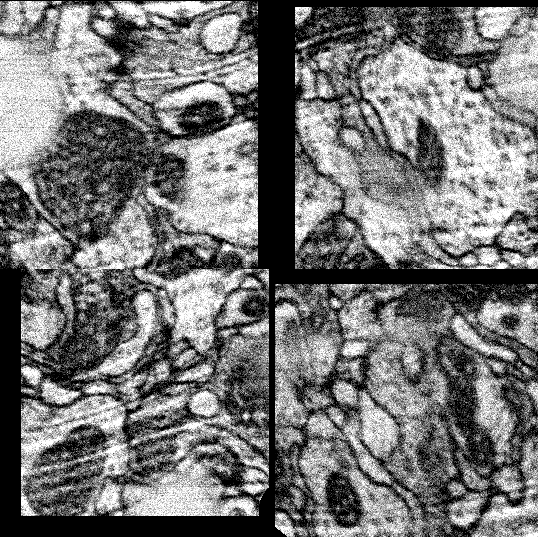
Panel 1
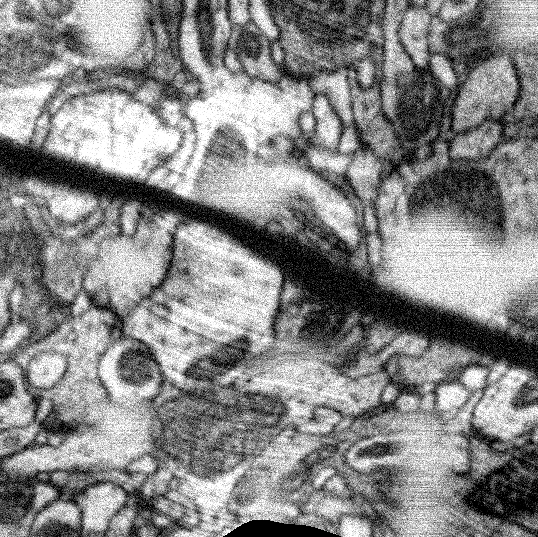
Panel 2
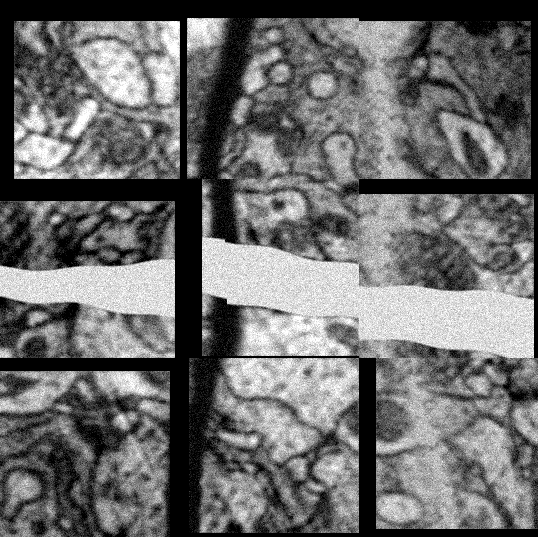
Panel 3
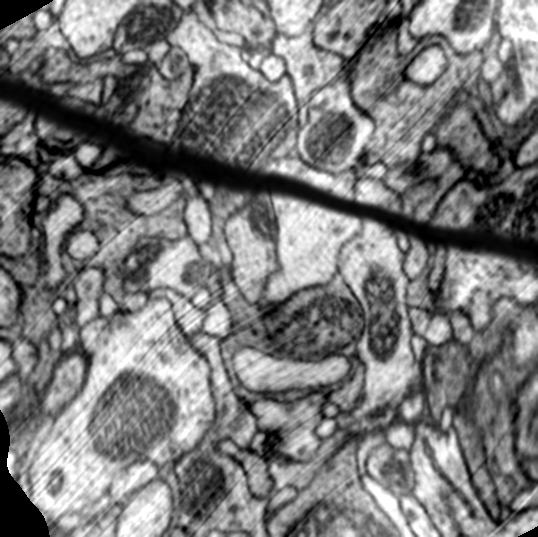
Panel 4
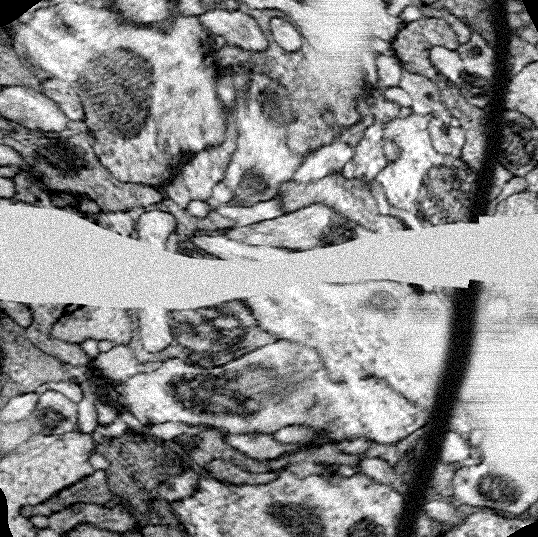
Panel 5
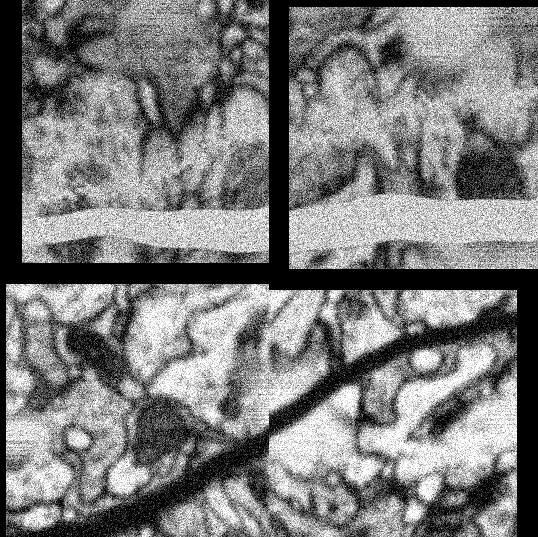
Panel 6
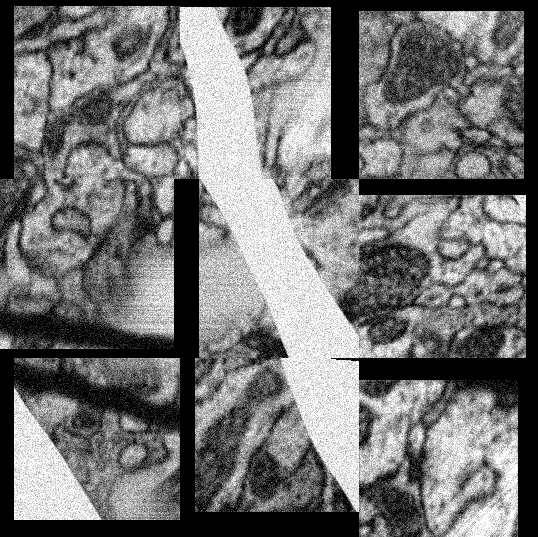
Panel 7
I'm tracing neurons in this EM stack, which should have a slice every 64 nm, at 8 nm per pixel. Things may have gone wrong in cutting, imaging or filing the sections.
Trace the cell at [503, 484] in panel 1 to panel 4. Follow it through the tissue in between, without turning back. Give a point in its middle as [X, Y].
[133, 301]

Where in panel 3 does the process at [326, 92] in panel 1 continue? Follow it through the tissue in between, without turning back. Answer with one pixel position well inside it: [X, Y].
[299, 466]

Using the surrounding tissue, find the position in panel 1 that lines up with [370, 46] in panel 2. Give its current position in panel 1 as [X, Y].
[224, 415]

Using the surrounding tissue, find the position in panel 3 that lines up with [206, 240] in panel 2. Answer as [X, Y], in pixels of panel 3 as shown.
[245, 370]

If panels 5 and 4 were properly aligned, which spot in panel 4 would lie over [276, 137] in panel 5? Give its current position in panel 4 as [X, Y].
[172, 251]

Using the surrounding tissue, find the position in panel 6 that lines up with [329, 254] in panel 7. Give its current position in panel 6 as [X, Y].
[452, 462]

